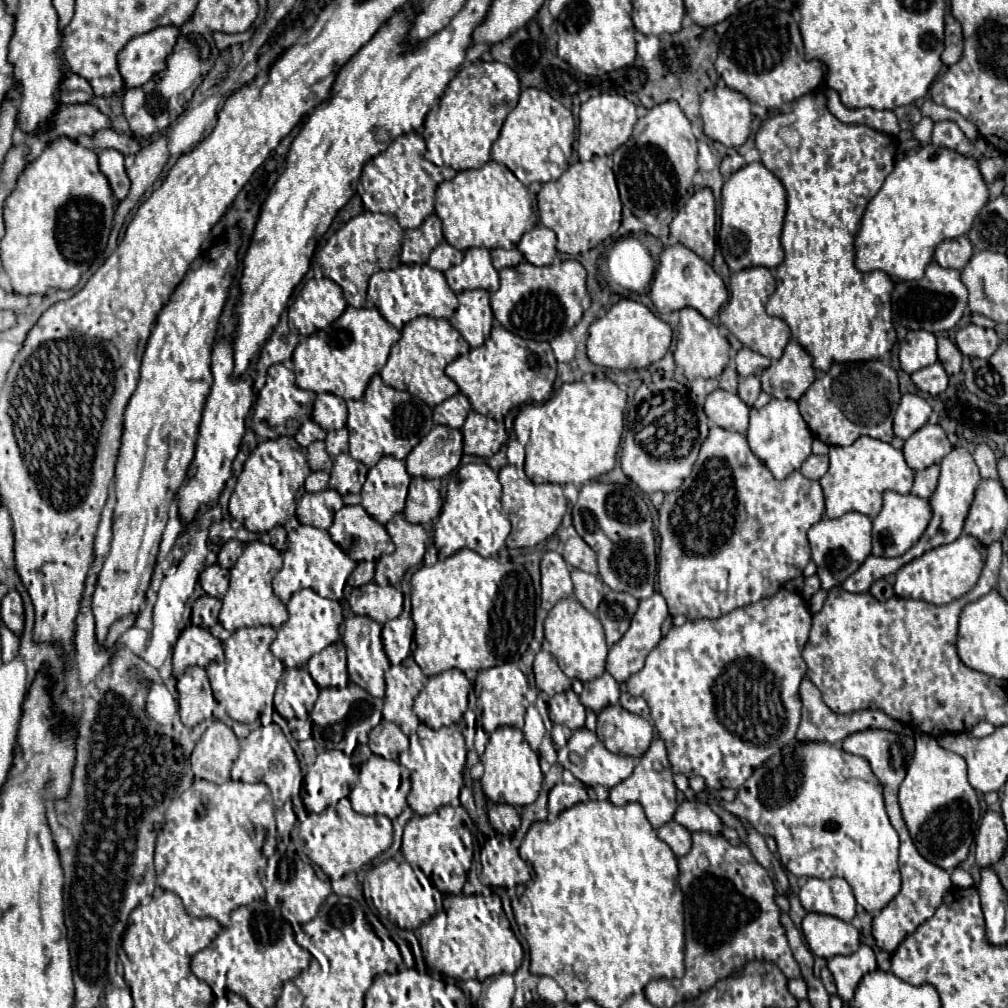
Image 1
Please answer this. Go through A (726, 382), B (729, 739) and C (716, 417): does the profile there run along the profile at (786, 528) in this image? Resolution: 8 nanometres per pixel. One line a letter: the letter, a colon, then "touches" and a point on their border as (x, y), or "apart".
A: apart
B: touches (737, 607)
C: touches (731, 430)

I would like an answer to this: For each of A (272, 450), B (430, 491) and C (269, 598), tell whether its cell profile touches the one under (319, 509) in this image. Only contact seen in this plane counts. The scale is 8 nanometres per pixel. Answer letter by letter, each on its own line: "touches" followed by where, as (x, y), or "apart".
A: touches (297, 503)
B: apart
C: apart

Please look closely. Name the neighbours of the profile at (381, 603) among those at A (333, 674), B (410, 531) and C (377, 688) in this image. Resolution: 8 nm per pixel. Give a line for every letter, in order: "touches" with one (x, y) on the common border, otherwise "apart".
A: apart
B: touches (384, 585)
C: touches (367, 616)

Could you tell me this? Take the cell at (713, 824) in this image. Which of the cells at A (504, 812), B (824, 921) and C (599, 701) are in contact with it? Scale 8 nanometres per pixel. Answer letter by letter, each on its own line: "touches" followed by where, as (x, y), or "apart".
A: apart
B: apart
C: apart

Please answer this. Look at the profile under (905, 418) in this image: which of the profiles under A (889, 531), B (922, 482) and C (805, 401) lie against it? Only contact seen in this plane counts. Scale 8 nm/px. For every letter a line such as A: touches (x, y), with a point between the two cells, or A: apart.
A: apart
B: apart
C: touches (893, 415)

